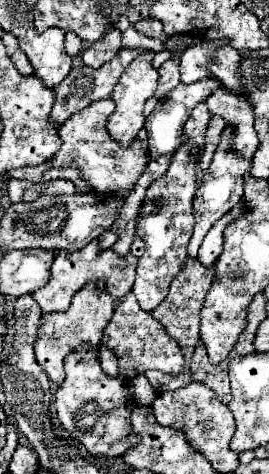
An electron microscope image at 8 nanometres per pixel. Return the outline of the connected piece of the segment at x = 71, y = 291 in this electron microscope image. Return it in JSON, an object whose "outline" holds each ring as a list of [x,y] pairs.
{"outline":[[[92,240],[86,248],[78,250],[78,252],[56,252],[54,254],[54,262],[50,268],[50,280],[44,288],[38,288],[32,296],[34,300],[40,304],[40,308],[44,312],[62,312],[68,310],[72,296],[88,282],[88,280],[100,280],[106,278],[106,290],[110,296],[114,296],[114,300],[126,296],[132,290],[134,284],[134,276],[136,276],[136,262],[138,258],[134,258],[132,254],[120,256],[112,250],[98,250],[98,242]]]}

